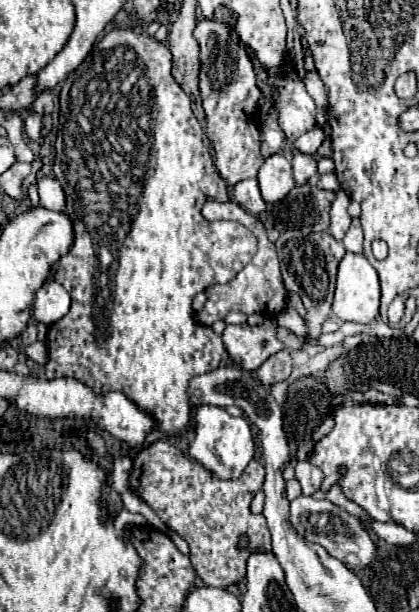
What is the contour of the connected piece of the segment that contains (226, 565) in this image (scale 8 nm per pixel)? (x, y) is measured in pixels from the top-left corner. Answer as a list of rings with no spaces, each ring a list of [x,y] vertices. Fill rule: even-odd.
[[[156,441],[134,457],[134,467],[130,471],[130,489],[138,493],[140,499],[144,499],[154,513],[178,535],[184,537],[184,541],[190,547],[190,561],[196,571],[196,575],[204,581],[204,585],[210,587],[228,587],[232,583],[238,583],[246,575],[246,557],[250,555],[250,549],[270,549],[270,531],[266,527],[264,515],[252,515],[250,513],[250,501],[254,495],[262,489],[264,483],[264,467],[260,461],[252,459],[244,473],[238,479],[216,479],[212,471],[202,467],[198,461],[188,459],[180,449],[170,445],[168,441]],[[240,535],[248,535],[250,545],[248,549],[240,551],[236,549],[236,543]]]

